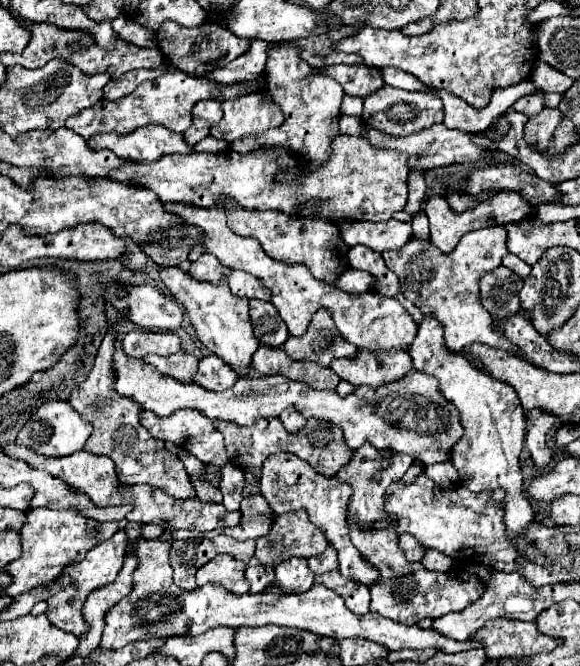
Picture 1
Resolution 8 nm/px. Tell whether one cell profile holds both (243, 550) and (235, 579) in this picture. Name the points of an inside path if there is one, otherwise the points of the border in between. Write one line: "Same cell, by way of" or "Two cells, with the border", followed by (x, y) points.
Two cells, with the border (198, 586), (196, 584), (196, 572), (219, 555), (229, 554), (240, 562), (247, 564)

